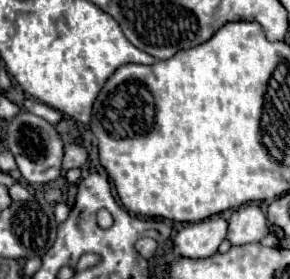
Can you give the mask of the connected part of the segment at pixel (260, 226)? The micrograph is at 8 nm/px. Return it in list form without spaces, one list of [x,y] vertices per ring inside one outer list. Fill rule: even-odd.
[[[248,203],[248,205],[238,207],[232,213],[228,221],[230,245],[238,247],[238,245],[248,245],[248,243],[258,243],[266,235],[268,235],[268,221],[258,205]]]

